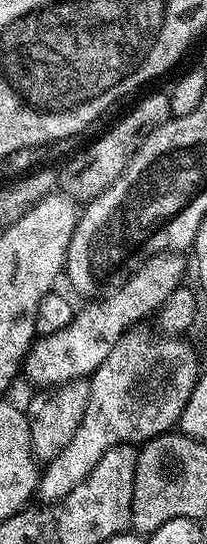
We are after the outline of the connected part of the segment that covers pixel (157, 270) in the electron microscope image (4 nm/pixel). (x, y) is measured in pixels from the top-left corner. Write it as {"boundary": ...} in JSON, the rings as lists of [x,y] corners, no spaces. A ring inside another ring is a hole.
{"boundary":[[[179,252],[155,254],[123,286],[113,289],[107,296],[93,298],[86,308],[78,307],[73,313],[69,326],[56,334],[37,336],[29,347],[23,365],[23,376],[38,389],[53,388],[56,384],[66,384],[68,380],[84,380],[93,375],[95,369],[103,366],[103,358],[111,354],[115,342],[126,330],[138,322],[145,322],[149,315],[165,305],[171,290],[182,287],[185,276],[186,257]]]}

